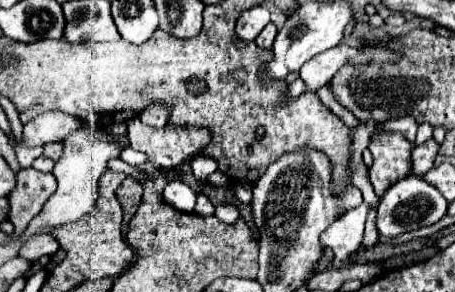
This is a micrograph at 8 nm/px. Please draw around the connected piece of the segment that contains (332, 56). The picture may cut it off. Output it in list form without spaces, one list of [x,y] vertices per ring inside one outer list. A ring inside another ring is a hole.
[[[338,44],[336,48],[324,50],[316,58],[308,60],[300,70],[300,78],[306,84],[306,92],[310,92],[310,90],[316,92],[318,88],[326,86],[330,82],[330,78],[346,64],[366,66],[370,62],[396,62],[402,56],[404,56],[402,52],[384,48],[384,46],[354,48],[348,44]]]

